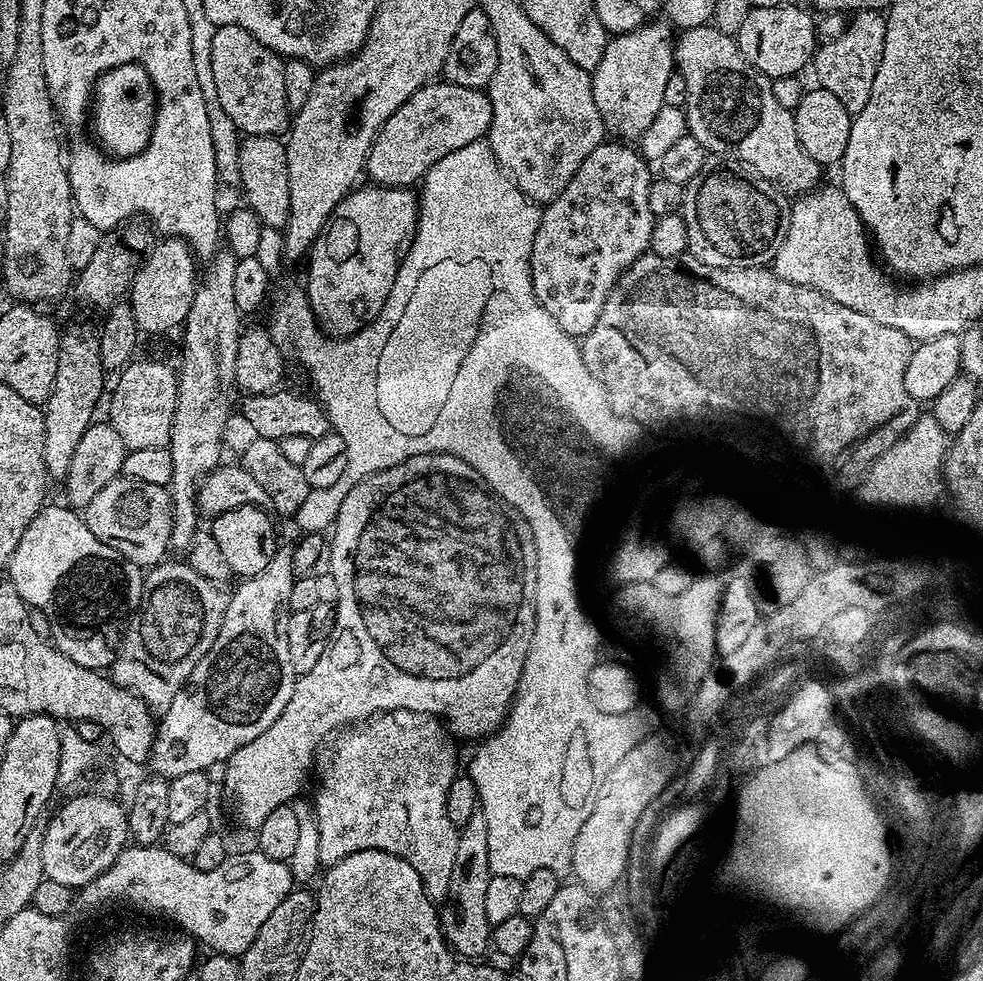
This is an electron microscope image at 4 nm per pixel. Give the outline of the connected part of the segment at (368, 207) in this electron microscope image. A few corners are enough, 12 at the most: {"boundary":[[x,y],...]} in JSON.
{"boundary":[[357,187],[306,260],[332,338],[376,319],[416,233],[411,187]]}

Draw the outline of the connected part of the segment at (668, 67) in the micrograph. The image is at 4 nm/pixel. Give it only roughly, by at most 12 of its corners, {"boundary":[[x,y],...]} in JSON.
{"boundary":[[674,31],[613,35],[590,72],[616,138],[639,138],[665,104]]}

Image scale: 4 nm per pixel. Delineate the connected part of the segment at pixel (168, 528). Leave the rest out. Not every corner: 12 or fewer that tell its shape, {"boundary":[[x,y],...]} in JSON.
{"boundary":[[127,478],[82,515],[94,538],[147,570],[170,552],[172,497]]}

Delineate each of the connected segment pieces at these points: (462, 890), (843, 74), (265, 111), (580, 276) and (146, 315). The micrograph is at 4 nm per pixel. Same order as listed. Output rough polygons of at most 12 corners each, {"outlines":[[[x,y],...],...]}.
{"outlines":[[[484,821],[459,829],[446,903],[445,941],[464,958],[490,948],[480,911],[487,881]],[[858,12],[819,45],[815,83],[850,113],[870,102],[886,16]],[[250,30],[210,42],[220,108],[244,136],[290,124],[284,60]],[[599,144],[539,213],[532,289],[587,337],[654,217],[649,161]],[[183,240],[153,243],[126,303],[141,333],[179,329],[198,283]]]}

